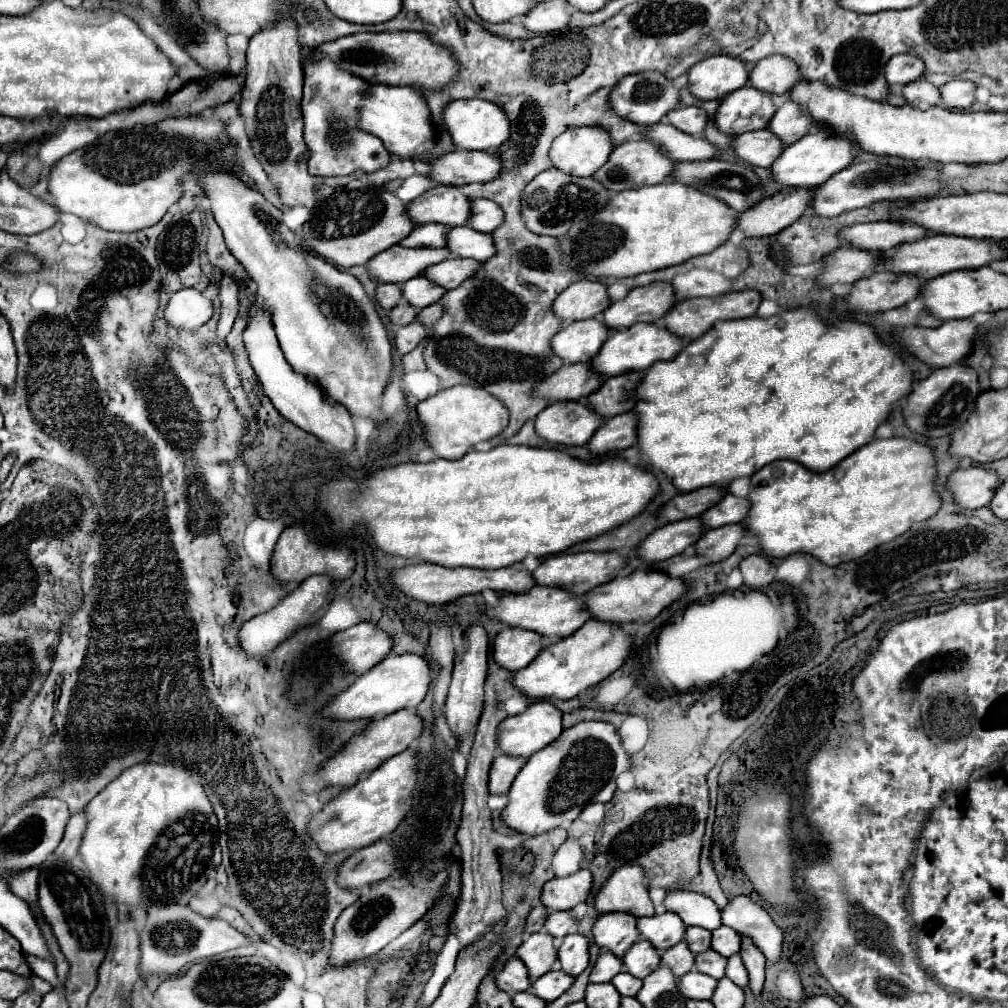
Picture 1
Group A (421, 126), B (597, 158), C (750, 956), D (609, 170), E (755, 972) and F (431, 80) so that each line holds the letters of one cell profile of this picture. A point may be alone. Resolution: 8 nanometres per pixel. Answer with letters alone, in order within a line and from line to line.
A
B
C E
D
F

